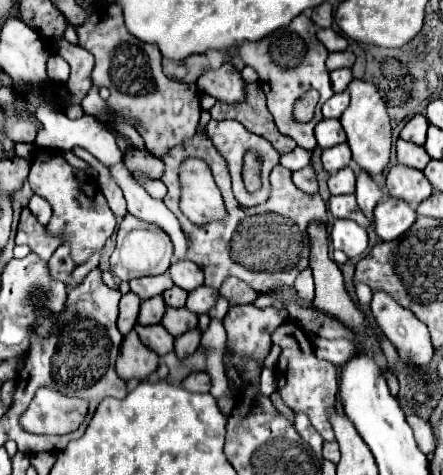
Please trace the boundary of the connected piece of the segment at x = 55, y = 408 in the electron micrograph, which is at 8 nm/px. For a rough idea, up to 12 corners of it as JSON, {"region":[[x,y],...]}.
{"region":[[40,388],[20,426],[30,434],[70,434],[88,404]]}

